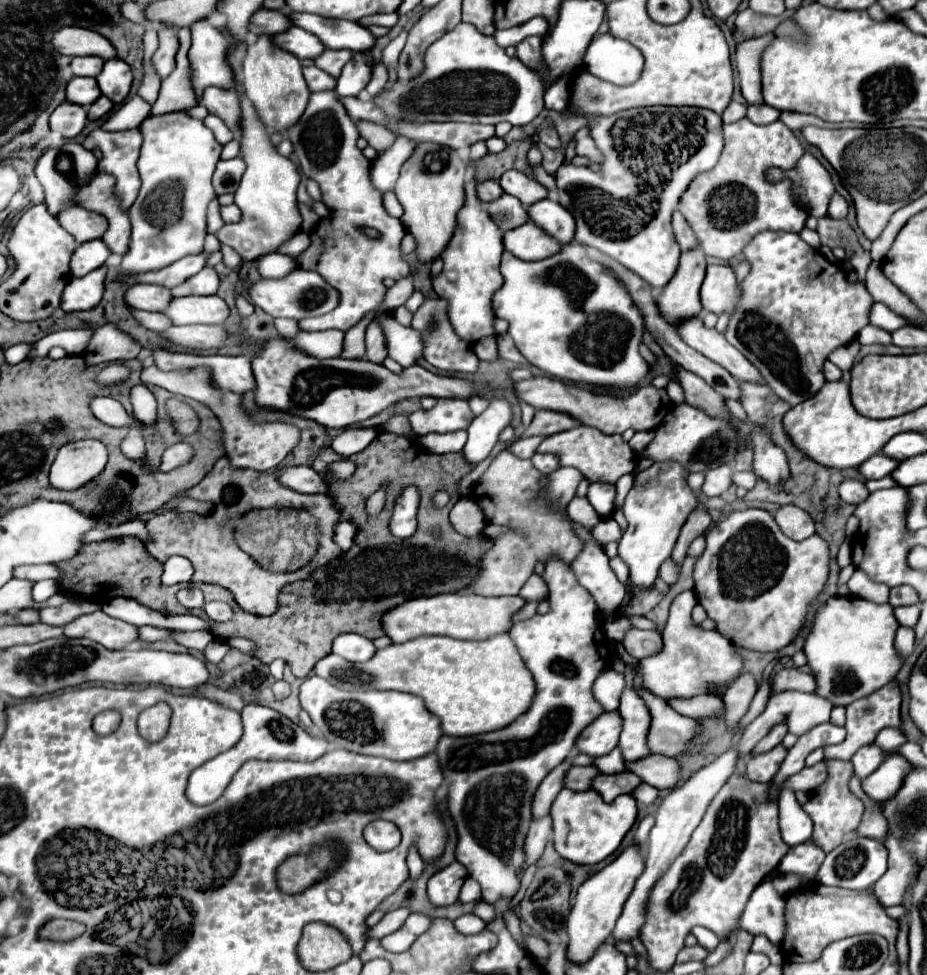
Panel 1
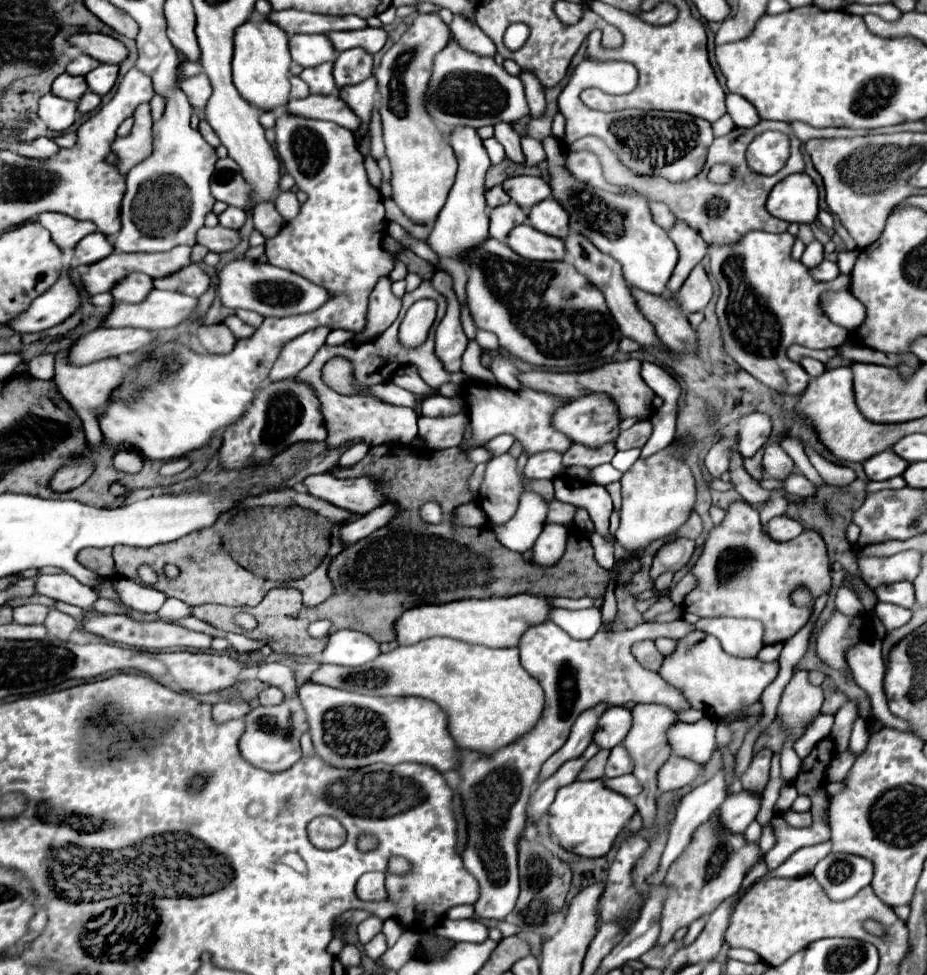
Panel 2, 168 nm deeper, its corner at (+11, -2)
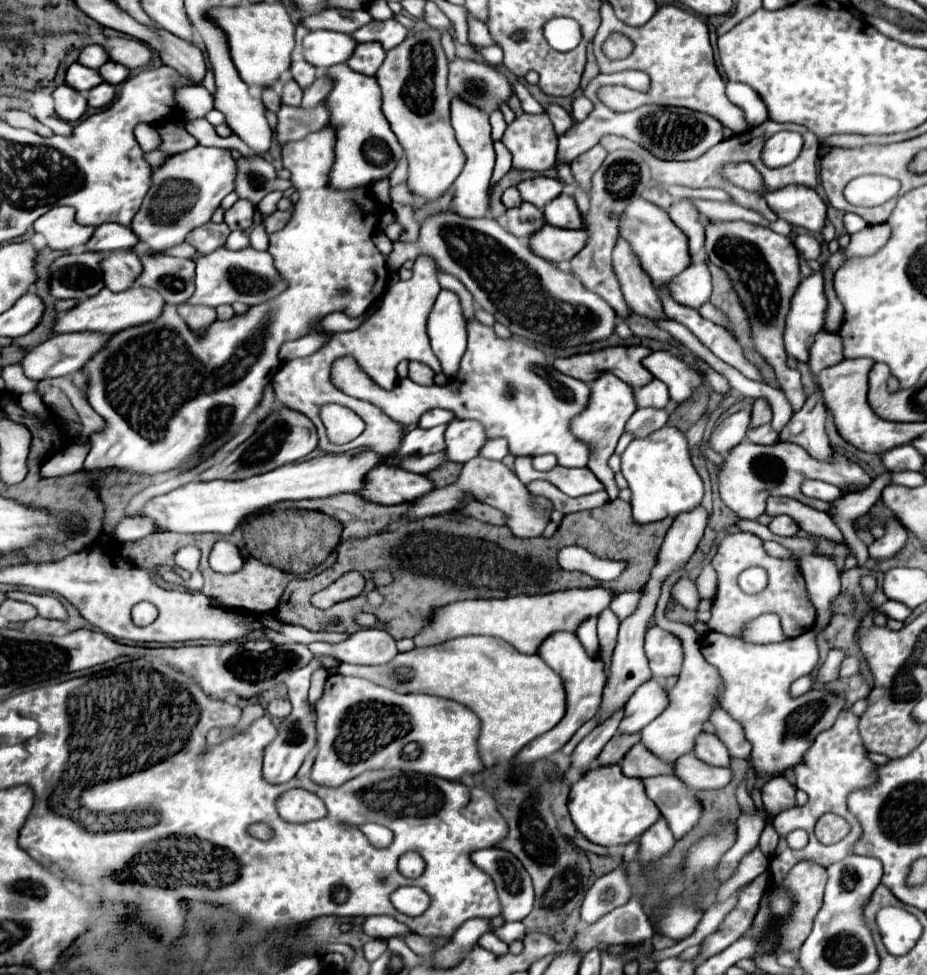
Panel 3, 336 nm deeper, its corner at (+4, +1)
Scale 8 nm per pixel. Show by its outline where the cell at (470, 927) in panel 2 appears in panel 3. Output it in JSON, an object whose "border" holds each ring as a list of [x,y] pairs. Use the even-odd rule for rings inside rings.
{"border":[[[504,923],[502,929],[490,929],[490,931],[506,943],[510,943],[514,939],[522,939],[526,935],[526,927],[522,923]]]}

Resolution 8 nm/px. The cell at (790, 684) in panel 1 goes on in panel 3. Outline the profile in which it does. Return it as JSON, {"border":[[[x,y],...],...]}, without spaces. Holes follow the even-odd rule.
{"border":[[[846,657],[840,665],[840,677],[852,677],[858,673],[858,659],[856,657]]]}

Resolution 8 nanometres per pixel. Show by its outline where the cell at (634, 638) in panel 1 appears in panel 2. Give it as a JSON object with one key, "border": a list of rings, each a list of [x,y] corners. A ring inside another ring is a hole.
{"border":[[[643,640],[643,642],[637,642],[633,646],[633,656],[637,658],[637,662],[647,668],[647,670],[659,670],[661,664],[663,664],[663,654],[657,650],[655,642],[653,640]]]}

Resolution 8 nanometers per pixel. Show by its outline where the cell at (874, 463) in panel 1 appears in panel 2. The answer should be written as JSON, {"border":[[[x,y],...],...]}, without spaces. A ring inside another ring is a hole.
{"border":[[[893,450],[881,452],[863,462],[863,468],[869,480],[889,480],[893,476],[901,476],[907,470],[907,466],[909,462],[899,458]]]}

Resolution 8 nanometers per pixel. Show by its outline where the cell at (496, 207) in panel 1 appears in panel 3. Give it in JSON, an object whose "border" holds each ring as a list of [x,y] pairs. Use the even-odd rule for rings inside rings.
{"border":[[[522,203],[514,209],[508,209],[502,217],[504,227],[508,233],[512,233],[514,237],[530,237],[536,229],[540,229],[546,221],[542,215],[542,209],[530,205],[530,203]]]}

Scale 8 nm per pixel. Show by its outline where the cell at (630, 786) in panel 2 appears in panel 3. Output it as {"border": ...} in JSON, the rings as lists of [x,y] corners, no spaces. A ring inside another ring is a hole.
{"border":[[[656,775],[642,779],[646,787],[646,795],[660,813],[666,817],[676,839],[686,835],[700,817],[700,803],[694,797],[694,791],[672,775]]]}

